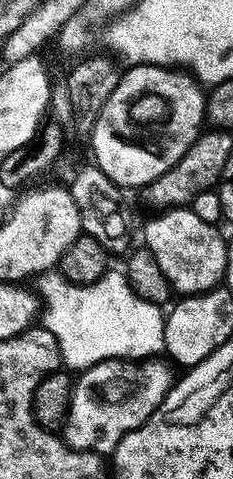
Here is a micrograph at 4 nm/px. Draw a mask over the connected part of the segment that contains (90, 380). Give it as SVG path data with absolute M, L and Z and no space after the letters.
M143 359L141 361L101 361L91 369L81 370L74 381L65 420L60 425L60 436L72 449L80 449L99 455L113 454L118 444L130 433L141 430L142 425L160 407L162 400L172 384L170 369L162 359Z

